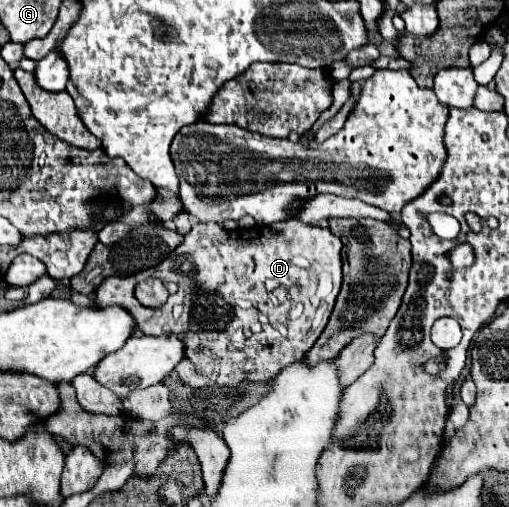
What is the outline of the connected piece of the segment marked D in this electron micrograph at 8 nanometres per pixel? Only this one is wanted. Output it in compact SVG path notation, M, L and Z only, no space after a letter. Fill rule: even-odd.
M300 220L276 222L270 226L256 224L254 228L224 230L218 224L192 224L192 230L184 236L184 242L162 262L158 268L150 268L130 278L104 280L96 294L96 304L120 304L136 320L142 334L162 336L176 334L186 344L186 358L178 364L176 372L180 380L192 388L202 386L238 386L242 380L268 382L282 368L298 362L314 346L322 334L342 282L342 242L322 226L302 224ZM146 278L160 278L164 282L176 282L178 292L168 298L160 308L146 308L134 296L134 286Z

